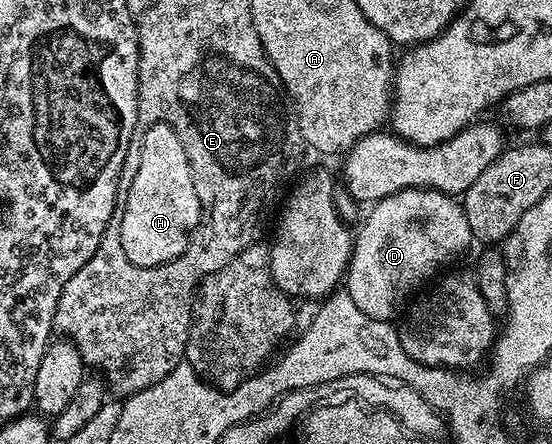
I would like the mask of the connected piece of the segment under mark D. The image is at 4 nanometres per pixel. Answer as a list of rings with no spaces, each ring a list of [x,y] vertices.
[[[402,189],[375,201],[361,225],[362,230],[352,241],[344,289],[364,315],[377,321],[393,322],[394,312],[413,289],[420,288],[426,280],[429,282],[441,265],[448,264],[472,245],[461,204],[451,194],[436,189]]]

